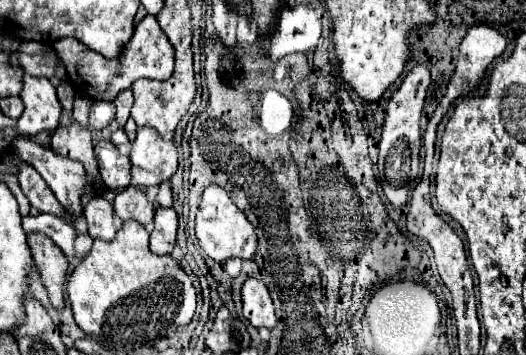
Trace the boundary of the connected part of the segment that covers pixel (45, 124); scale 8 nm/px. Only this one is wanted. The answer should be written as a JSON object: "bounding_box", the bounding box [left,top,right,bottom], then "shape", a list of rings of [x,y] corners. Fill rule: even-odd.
{"bounding_box":[18,77,62,135],"shape":[[[22,77],[20,99],[24,113],[18,119],[18,133],[36,135],[36,131],[54,131],[60,125],[62,107],[56,97],[56,87],[46,77]]]}

